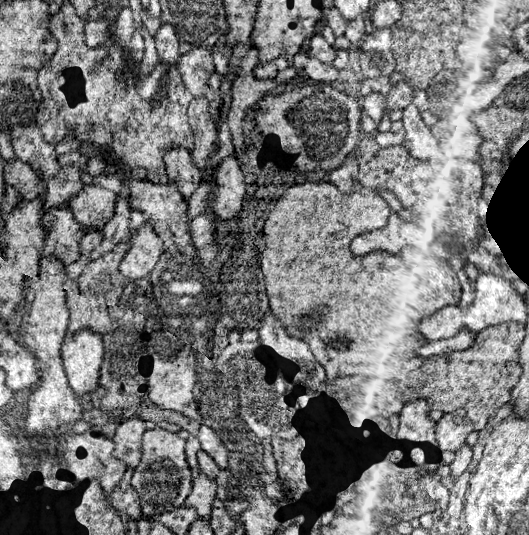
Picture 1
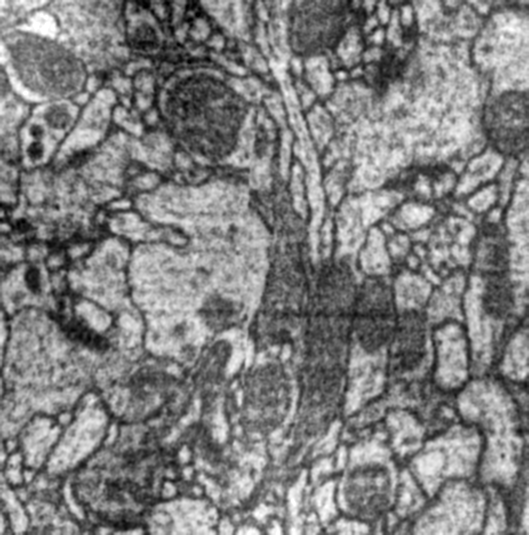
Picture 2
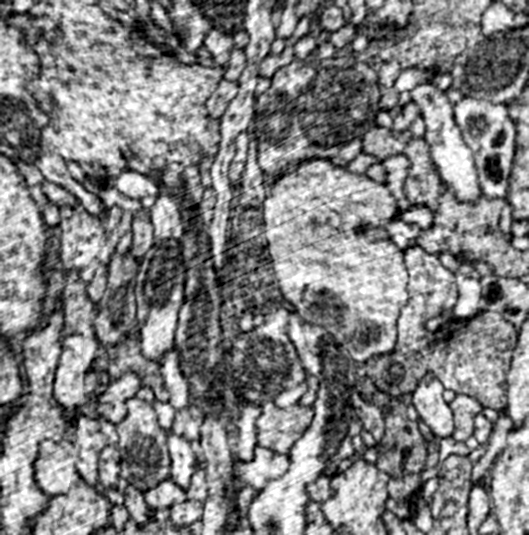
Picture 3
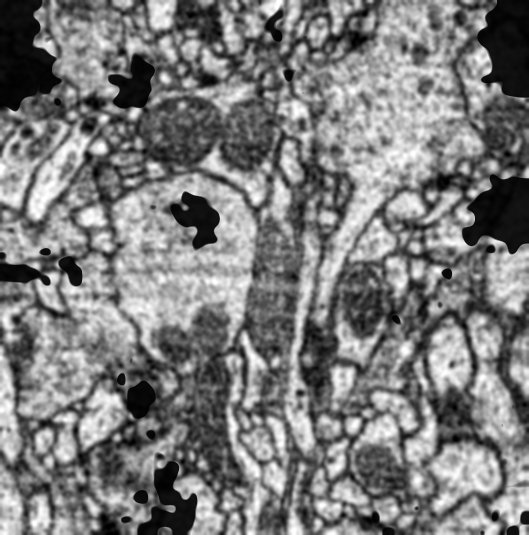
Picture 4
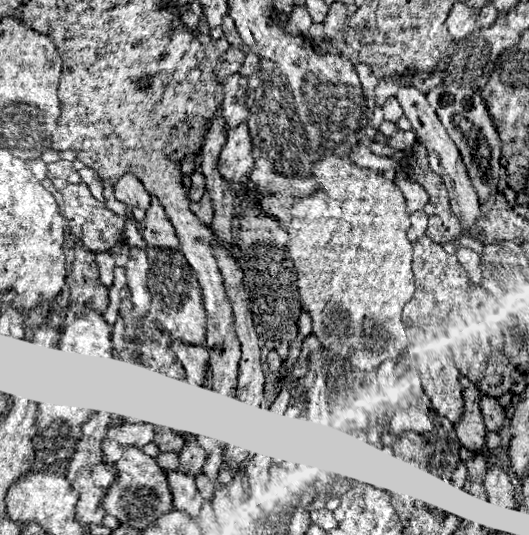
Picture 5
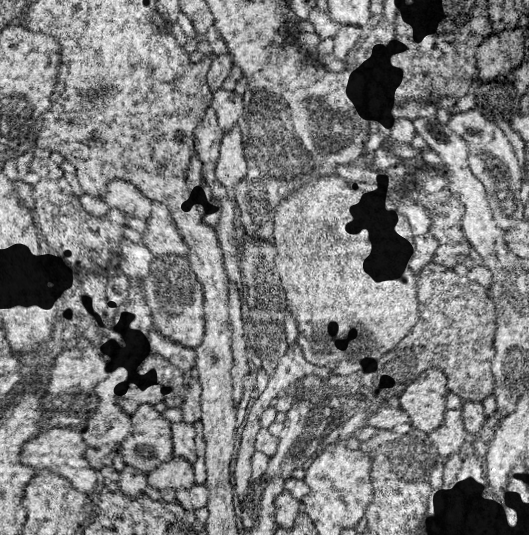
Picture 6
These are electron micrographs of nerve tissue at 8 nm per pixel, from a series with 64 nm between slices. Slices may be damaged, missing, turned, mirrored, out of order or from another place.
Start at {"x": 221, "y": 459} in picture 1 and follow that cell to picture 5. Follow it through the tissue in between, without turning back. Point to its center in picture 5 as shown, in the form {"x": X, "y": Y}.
{"x": 194, "y": 360}

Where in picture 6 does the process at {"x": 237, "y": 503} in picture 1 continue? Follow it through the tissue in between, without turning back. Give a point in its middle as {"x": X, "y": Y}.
{"x": 259, "y": 461}

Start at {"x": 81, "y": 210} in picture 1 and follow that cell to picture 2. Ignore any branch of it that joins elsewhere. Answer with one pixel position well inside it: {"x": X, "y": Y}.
{"x": 410, "y": 216}

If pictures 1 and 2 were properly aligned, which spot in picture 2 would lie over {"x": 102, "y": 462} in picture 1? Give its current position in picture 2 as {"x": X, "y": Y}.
{"x": 436, "y": 460}

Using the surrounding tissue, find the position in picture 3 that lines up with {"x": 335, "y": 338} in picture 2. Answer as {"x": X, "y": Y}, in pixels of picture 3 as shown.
{"x": 194, "y": 301}

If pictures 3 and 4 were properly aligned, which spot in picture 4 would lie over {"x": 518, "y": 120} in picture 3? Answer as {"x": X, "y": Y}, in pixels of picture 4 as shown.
{"x": 2, "y": 138}

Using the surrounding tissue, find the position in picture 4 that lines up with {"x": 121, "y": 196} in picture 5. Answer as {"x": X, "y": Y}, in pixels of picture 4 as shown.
{"x": 414, "y": 212}

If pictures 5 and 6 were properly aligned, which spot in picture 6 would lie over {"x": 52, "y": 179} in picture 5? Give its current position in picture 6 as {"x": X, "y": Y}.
{"x": 26, "y": 175}

